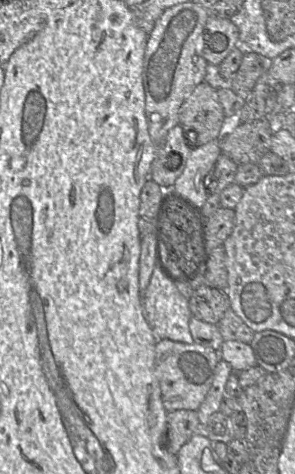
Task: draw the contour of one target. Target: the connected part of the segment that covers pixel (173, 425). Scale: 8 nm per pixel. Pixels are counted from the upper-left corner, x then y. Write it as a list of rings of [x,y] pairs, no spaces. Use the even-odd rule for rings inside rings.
[[[173,410],[167,412],[165,447],[177,455],[181,447],[195,434],[200,433],[201,424],[195,410]]]

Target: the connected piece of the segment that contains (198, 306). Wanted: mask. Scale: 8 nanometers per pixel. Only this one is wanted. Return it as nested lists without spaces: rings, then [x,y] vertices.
[[[208,285],[197,288],[188,299],[188,303],[192,316],[215,325],[231,307],[225,291]]]

